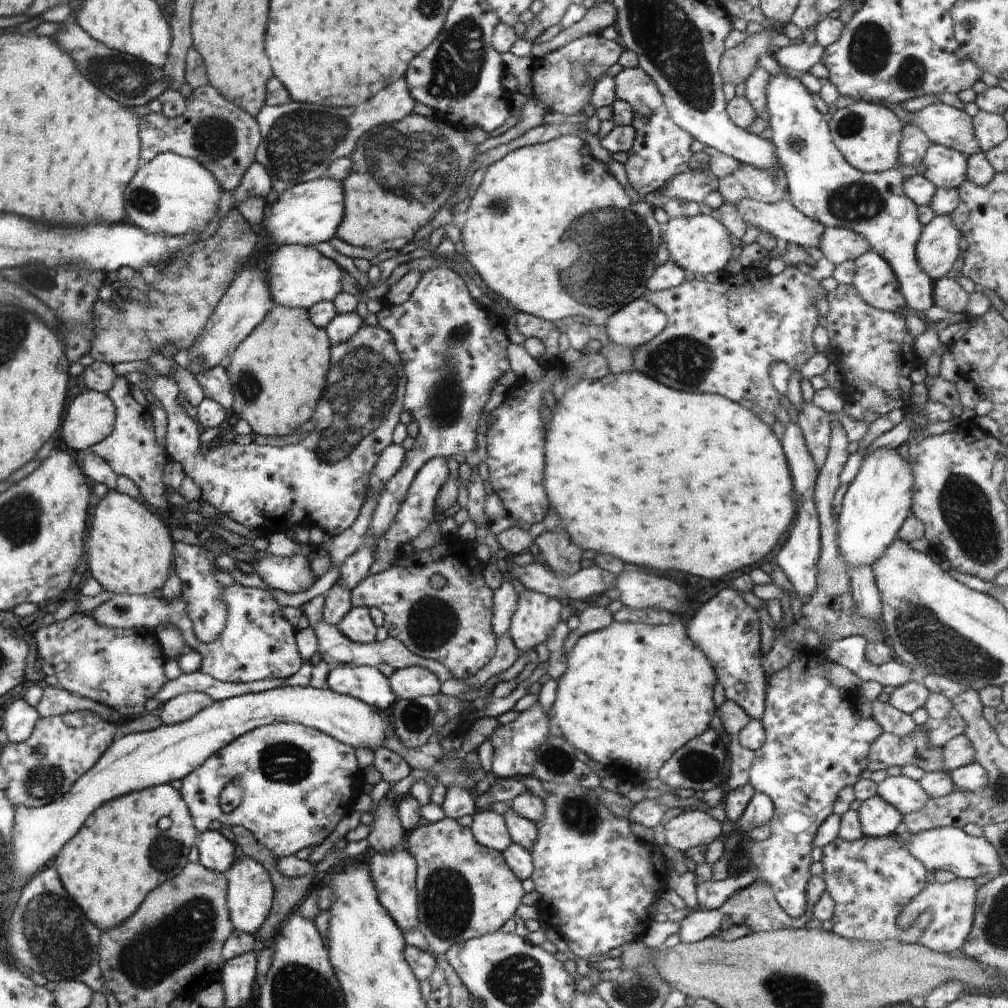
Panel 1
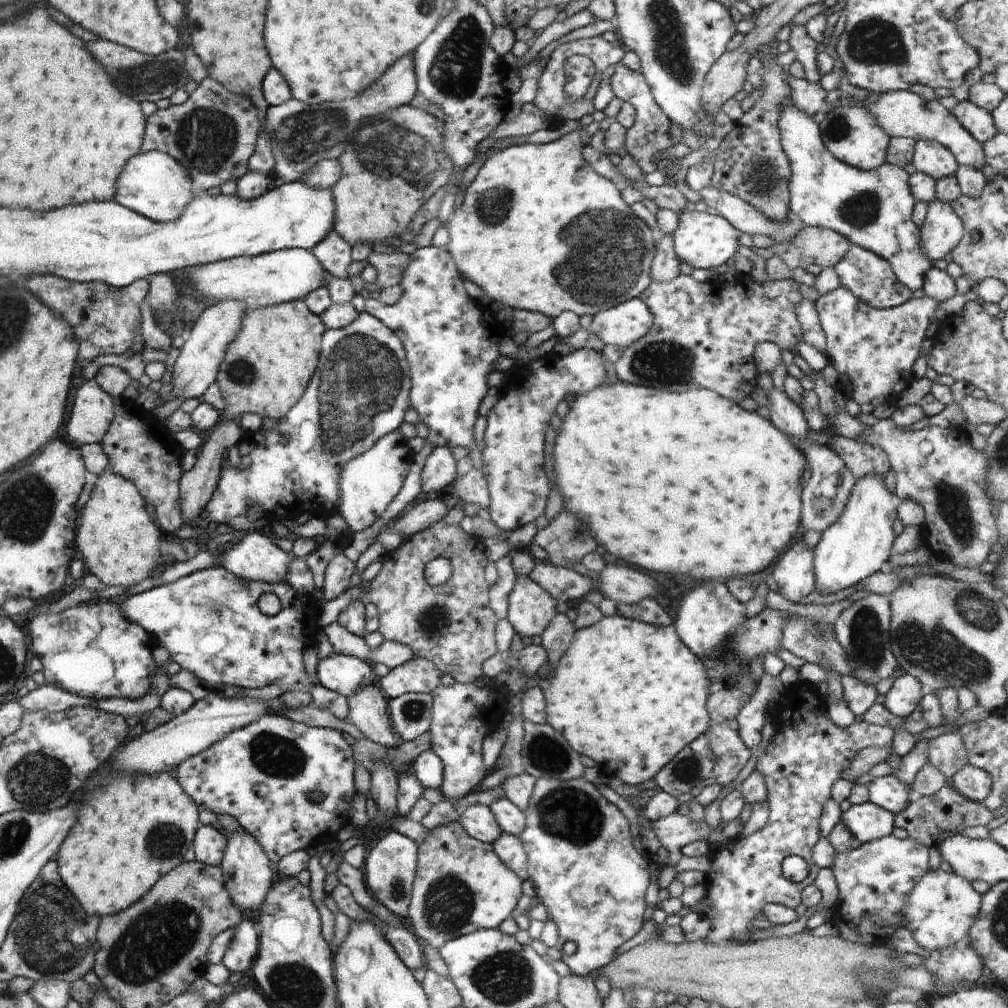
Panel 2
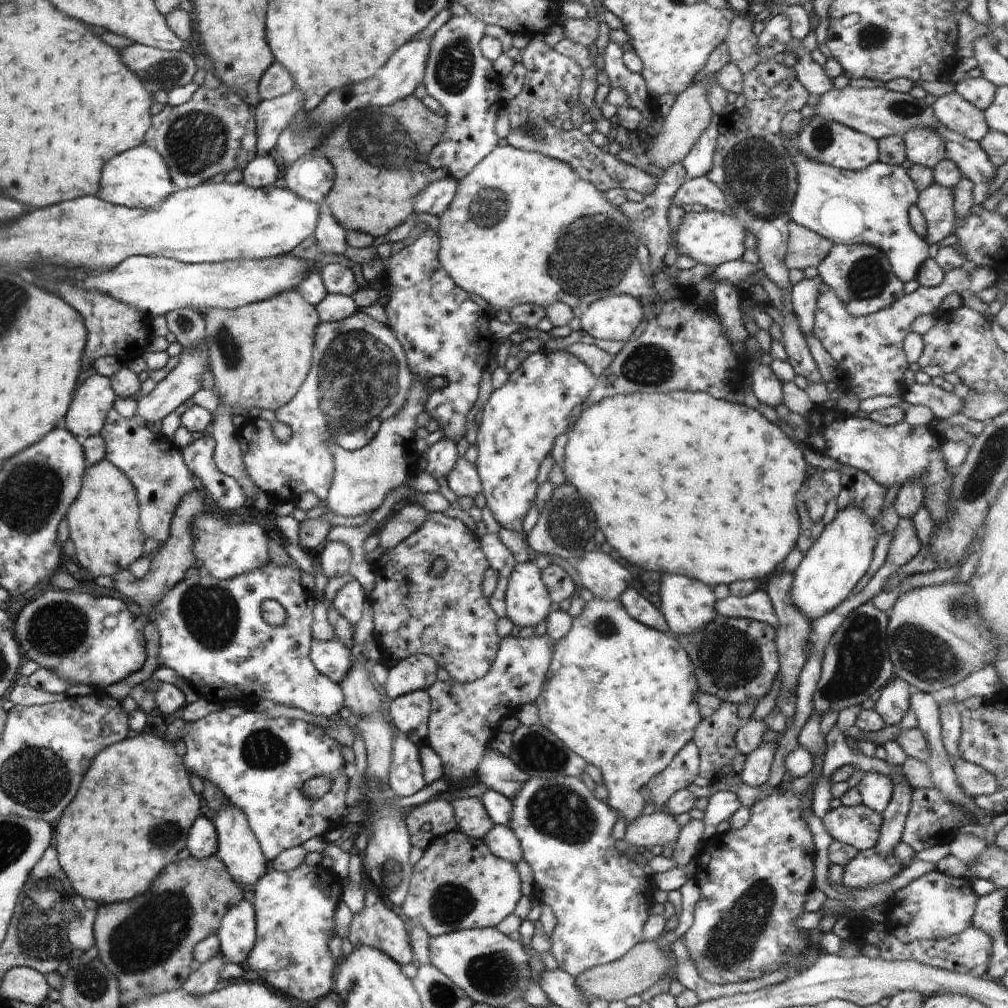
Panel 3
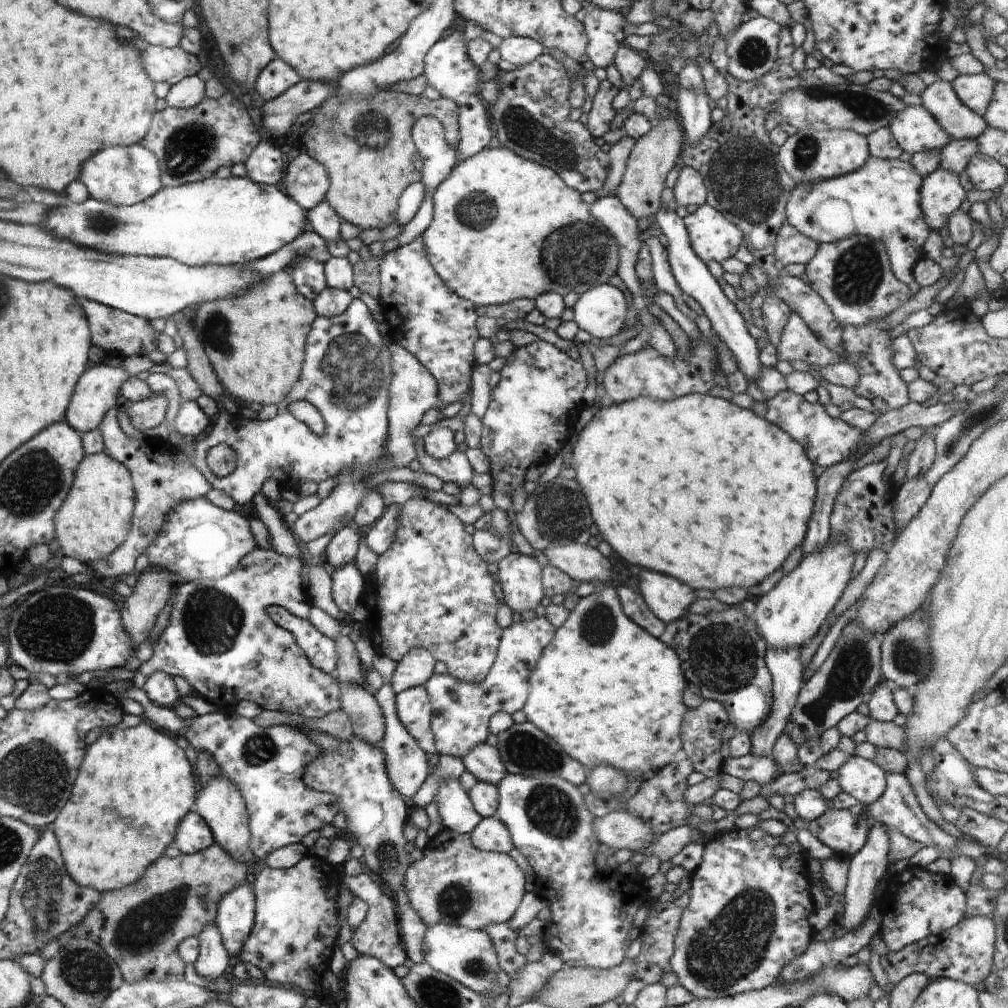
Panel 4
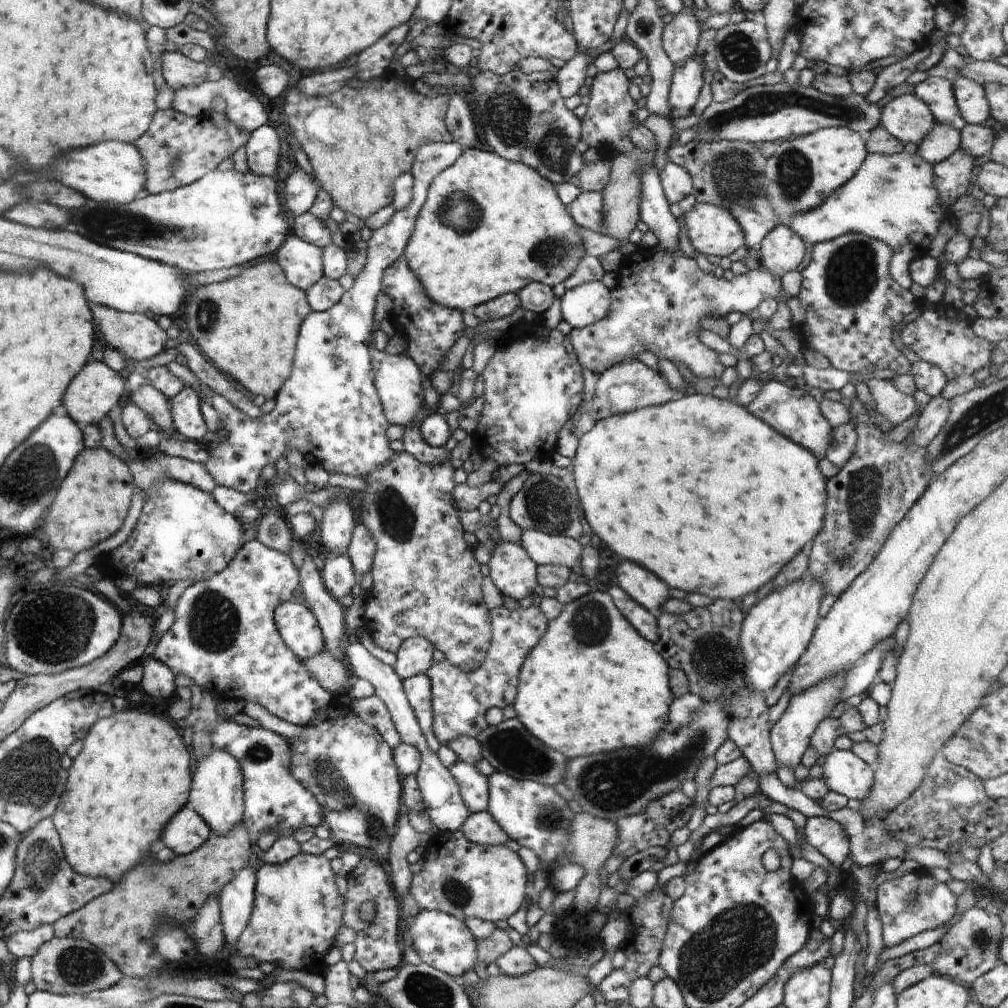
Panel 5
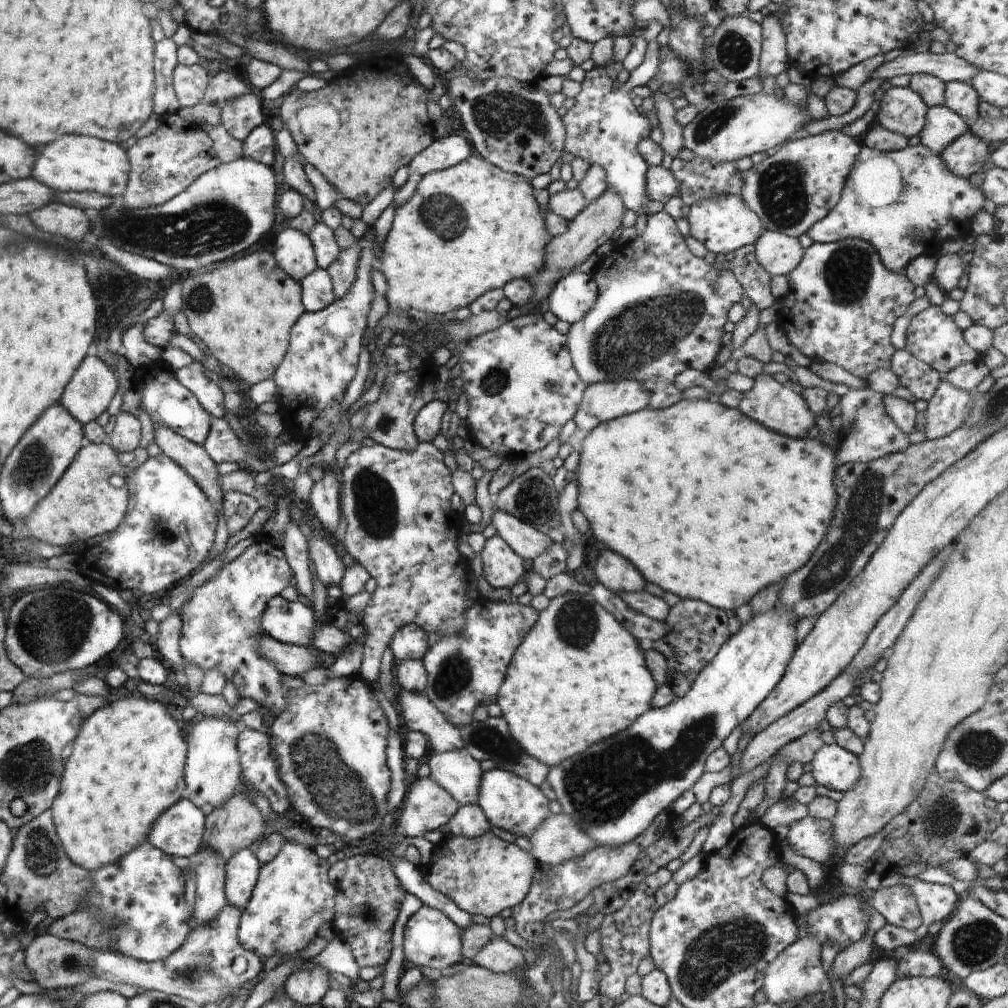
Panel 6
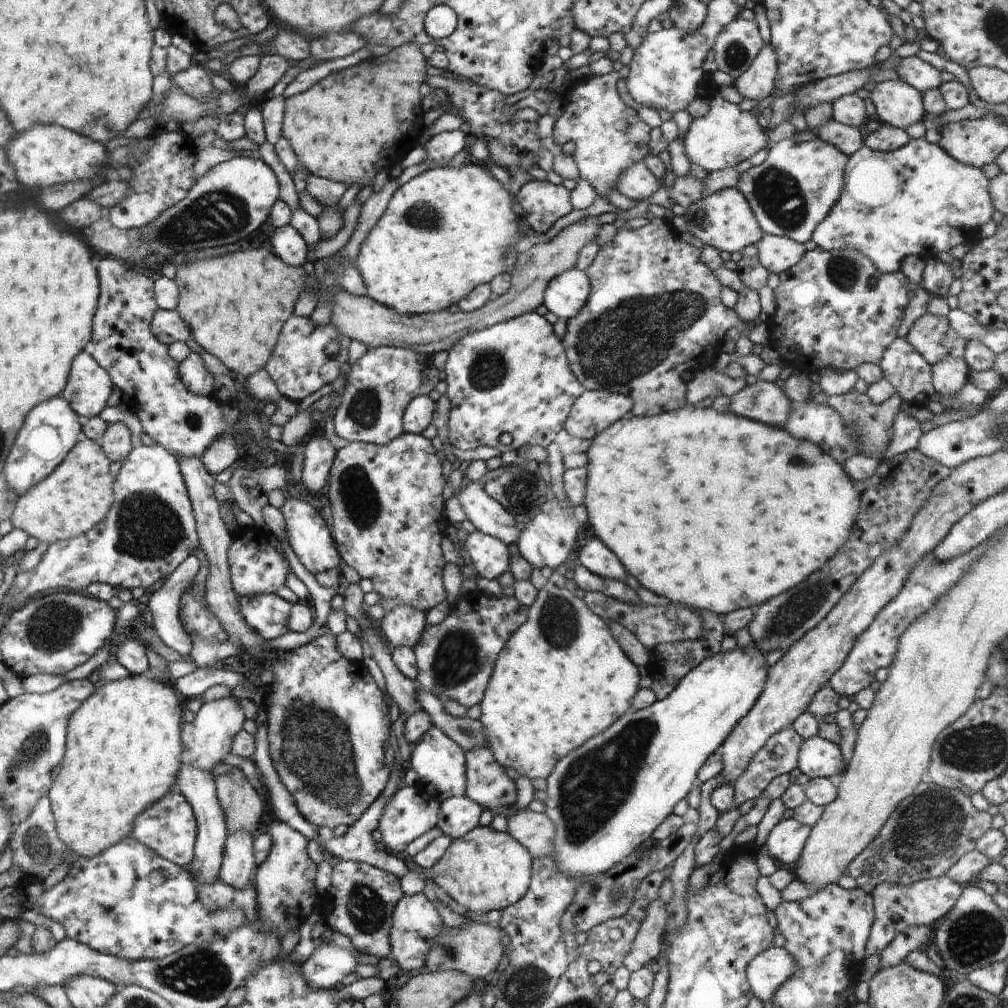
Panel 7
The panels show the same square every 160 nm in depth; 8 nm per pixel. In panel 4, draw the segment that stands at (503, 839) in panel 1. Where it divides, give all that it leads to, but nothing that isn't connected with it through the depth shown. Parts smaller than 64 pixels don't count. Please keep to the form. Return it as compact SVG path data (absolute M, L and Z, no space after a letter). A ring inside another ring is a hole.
M459 779L441 782L434 800L438 806L440 818L446 829L458 834L469 835L473 828L483 819L468 796L462 789Z

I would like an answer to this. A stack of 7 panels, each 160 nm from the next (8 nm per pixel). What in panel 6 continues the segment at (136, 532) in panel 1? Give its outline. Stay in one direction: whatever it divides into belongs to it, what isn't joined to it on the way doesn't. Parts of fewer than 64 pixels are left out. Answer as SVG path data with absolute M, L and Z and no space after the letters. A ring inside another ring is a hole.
M88 442L53 490L41 500L37 510L24 519L24 522L32 533L32 541L42 540L64 547L116 530L116 526L126 516L126 506L126 472L118 462L114 448L108 442Z

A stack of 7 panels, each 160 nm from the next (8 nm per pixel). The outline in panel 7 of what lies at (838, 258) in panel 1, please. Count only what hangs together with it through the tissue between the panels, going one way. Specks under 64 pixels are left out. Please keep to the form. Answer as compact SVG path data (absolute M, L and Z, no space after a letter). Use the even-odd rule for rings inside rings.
M765 234L757 243L760 264L778 275L798 264L805 250L802 243L776 235Z

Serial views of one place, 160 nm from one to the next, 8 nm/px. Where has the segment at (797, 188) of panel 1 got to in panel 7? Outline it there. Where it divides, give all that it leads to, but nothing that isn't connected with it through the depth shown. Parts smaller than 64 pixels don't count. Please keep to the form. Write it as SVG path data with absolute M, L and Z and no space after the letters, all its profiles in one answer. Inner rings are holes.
M925 138L910 139L908 144L901 146L898 150L888 152L875 151L863 144L853 155L848 157L848 162L845 166L845 183L842 194L838 202L830 209L829 215L814 229L811 240L822 250L842 251L844 249L856 249L874 263L878 272L891 273L901 270L901 262L907 256L920 256L925 260L934 259L940 252L948 252L954 246L958 246L958 244L978 241L980 239L979 228L991 219L994 211L995 208L989 193L989 180L982 173L982 170L975 166L958 162L937 144L930 143Z

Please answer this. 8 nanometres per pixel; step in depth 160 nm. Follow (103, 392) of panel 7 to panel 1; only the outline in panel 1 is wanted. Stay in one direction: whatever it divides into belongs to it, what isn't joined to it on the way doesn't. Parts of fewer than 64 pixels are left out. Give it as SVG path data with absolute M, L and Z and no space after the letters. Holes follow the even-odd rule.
M88 391L72 400L62 423L62 438L74 450L90 450L112 434L114 403L106 393Z

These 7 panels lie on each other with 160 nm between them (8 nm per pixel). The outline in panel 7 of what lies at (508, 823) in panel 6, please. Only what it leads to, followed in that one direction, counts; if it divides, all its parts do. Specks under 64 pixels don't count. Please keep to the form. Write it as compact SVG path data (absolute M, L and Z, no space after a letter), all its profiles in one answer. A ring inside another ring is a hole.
M477 747L465 752L467 789L466 795L470 800L477 802L484 810L488 809L493 815L504 814L506 820L511 819L520 811L514 807L516 804L515 781L508 777L503 766L494 758L490 750Z

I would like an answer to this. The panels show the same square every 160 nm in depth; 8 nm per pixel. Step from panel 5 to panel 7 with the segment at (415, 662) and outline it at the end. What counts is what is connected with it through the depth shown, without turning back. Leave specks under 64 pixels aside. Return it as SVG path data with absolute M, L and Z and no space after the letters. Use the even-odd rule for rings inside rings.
M396 607L385 614L378 628L390 648L413 649L427 625L426 615L414 607Z

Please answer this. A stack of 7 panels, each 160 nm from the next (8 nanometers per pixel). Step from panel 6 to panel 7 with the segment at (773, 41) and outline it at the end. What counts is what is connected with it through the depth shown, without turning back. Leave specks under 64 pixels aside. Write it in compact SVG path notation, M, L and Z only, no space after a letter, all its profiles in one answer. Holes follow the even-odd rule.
M764 45L750 68L734 80L734 86L742 98L760 101L773 92L777 77L777 52L770 45Z

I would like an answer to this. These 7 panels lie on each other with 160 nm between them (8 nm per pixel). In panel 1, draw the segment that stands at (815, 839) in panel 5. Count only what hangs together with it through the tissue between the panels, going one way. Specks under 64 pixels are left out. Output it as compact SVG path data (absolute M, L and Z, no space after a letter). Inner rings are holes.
M878 795L862 801L857 814L862 833L866 837L880 838L895 835L896 828L902 823L900 812Z

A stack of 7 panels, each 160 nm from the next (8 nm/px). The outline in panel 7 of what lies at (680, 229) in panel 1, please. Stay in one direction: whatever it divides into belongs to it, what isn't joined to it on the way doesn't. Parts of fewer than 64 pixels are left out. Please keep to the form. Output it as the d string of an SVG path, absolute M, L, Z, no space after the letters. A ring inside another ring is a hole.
M737 187L717 190L692 203L684 213L688 235L698 238L704 245L730 252L742 252L748 245L757 244L765 235L755 219L746 197Z

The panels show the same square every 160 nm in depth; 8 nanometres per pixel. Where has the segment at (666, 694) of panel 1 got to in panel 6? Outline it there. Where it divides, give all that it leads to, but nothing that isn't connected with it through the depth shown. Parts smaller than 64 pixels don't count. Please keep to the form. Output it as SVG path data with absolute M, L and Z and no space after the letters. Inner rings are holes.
M564 593L551 598L550 604L539 611L537 623L524 636L510 661L496 703L502 709L501 716L508 723L514 744L552 768L586 750L586 746L626 730L651 708L656 691L657 684L646 666L641 642L601 607L591 593Z

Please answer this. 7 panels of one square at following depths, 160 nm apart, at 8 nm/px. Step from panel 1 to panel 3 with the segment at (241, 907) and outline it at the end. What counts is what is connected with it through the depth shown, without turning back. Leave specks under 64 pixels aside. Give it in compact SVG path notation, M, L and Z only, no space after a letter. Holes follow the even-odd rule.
M229 803L228 805L223 805L218 812L207 814L216 830L218 840L217 858L222 860L230 876L236 882L240 882L244 889L254 889L258 880L267 872L267 860L264 858L262 850L260 850L260 844L258 844L254 832L248 825L244 812L240 808L236 808L234 804Z

